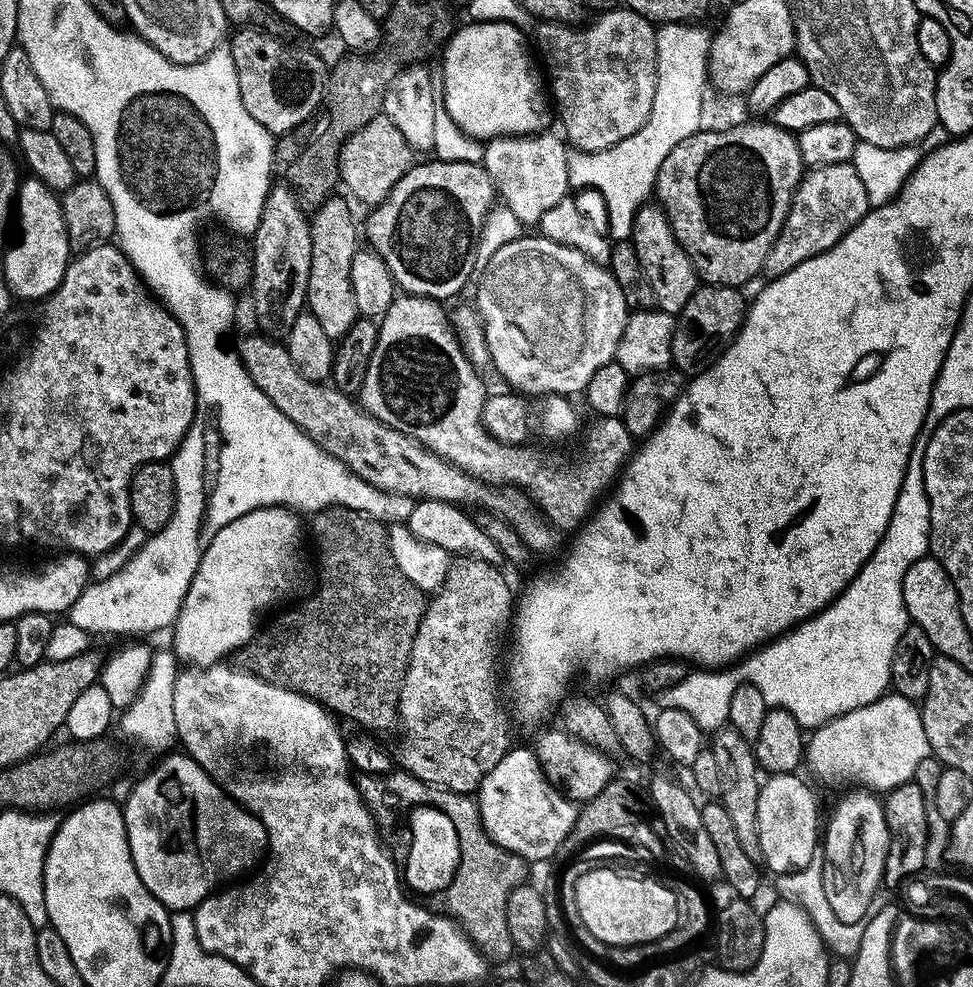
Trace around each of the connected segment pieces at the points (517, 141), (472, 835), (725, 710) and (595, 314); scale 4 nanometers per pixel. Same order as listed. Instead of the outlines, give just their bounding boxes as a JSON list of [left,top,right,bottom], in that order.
[[482,130,570,226],[358,770,529,962],[659,440,930,734],[474,234,630,397]]

